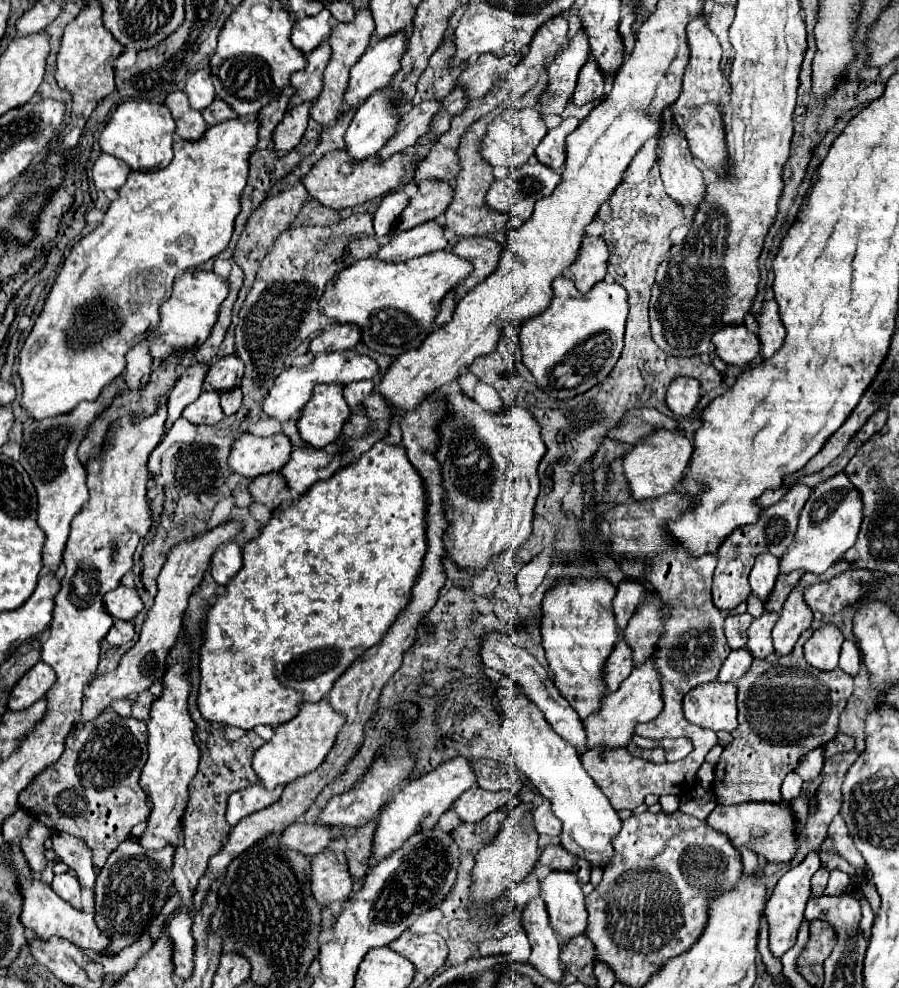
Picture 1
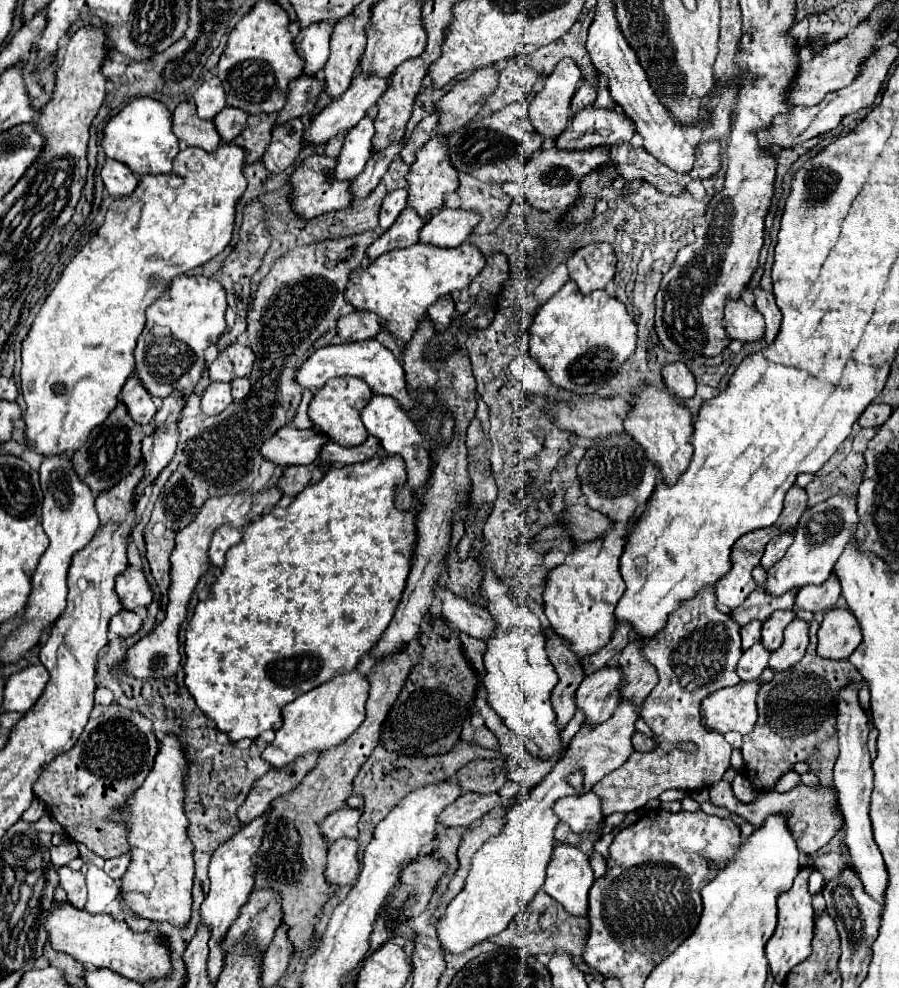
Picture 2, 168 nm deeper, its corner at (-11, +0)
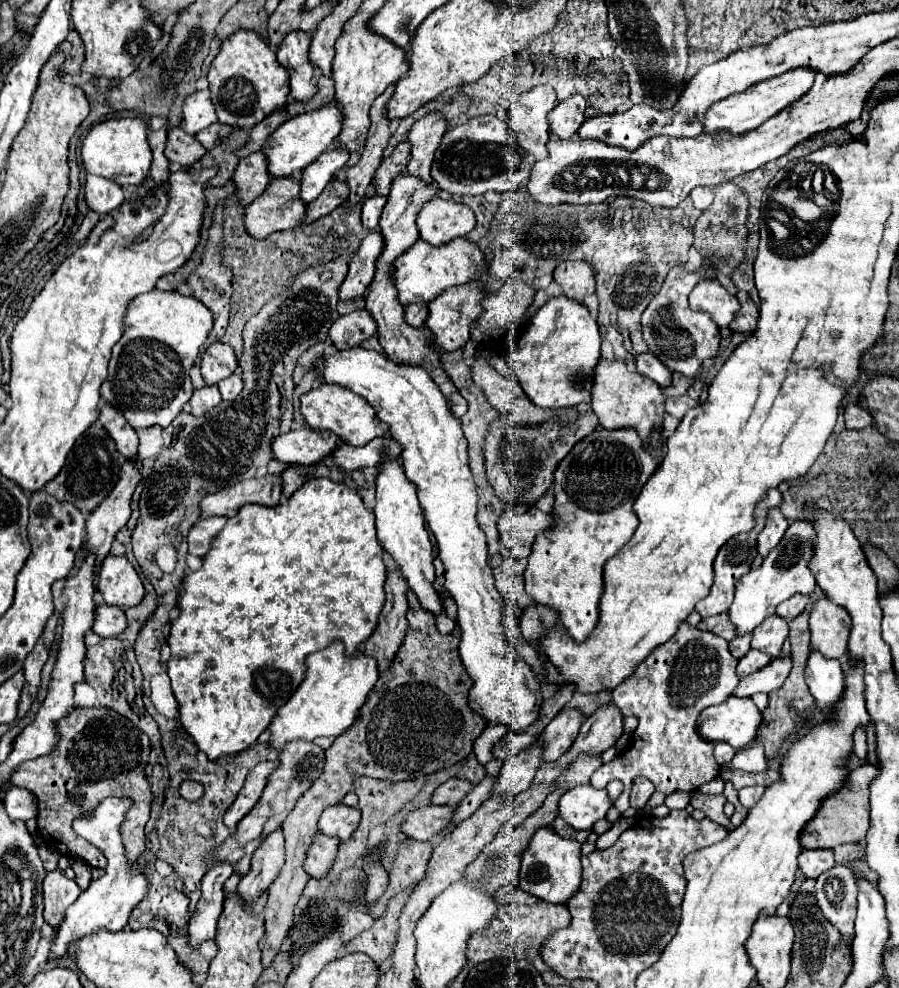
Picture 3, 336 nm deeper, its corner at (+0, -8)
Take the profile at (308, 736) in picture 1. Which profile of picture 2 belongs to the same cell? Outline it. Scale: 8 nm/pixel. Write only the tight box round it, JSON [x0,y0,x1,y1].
[262,670,370,768]

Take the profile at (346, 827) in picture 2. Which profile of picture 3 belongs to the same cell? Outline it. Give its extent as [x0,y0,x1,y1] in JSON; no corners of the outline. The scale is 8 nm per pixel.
[319,806,359,842]

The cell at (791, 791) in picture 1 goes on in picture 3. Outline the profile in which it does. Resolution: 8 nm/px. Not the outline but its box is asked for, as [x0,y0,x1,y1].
[739,786,765,808]

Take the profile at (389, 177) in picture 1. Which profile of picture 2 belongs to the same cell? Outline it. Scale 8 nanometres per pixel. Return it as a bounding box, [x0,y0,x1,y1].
[288,154,352,220]

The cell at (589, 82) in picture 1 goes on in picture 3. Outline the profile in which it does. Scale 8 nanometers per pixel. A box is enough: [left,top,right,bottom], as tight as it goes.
[549,94,585,138]

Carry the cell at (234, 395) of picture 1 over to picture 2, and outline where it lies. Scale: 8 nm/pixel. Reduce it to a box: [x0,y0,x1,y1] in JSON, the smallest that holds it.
[232,378,250,400]

